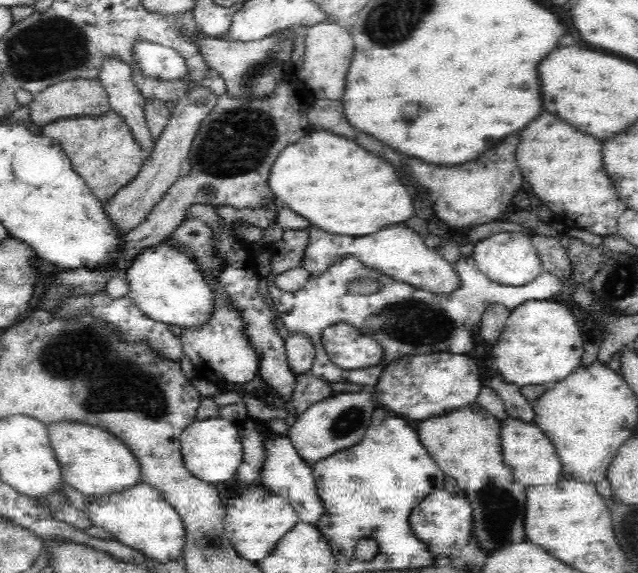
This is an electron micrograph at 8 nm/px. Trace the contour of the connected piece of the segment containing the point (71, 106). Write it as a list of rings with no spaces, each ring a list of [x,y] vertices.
[[[77,77],[60,80],[48,88],[37,92],[28,104],[31,109],[31,119],[36,125],[47,125],[60,118],[70,116],[96,116],[106,112],[109,105],[109,96],[105,86],[98,77]]]

